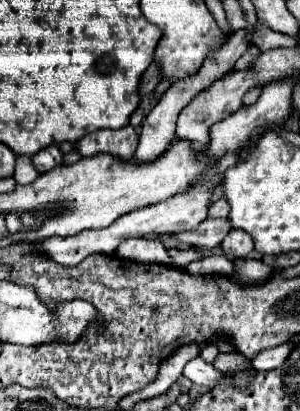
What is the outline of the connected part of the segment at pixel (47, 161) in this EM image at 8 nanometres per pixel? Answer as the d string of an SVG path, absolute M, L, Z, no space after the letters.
M47 146L45 150L37 152L37 154L31 158L31 162L33 162L35 170L43 174L43 172L59 166L59 164L61 164L61 158L63 158L63 154L61 154L61 150L59 150L57 146Z

